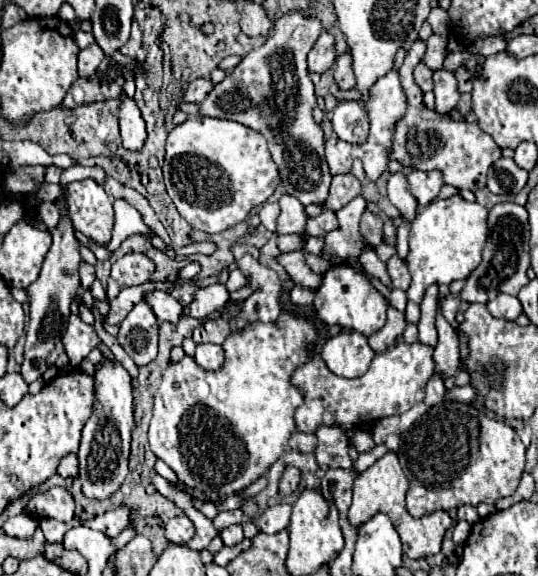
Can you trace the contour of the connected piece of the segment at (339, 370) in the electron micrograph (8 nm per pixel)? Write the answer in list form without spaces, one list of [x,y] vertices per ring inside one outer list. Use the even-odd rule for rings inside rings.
[[[340,331],[336,337],[324,343],[322,357],[332,373],[340,377],[360,377],[368,371],[374,351],[362,333]]]

